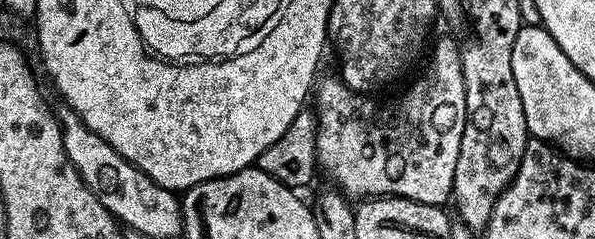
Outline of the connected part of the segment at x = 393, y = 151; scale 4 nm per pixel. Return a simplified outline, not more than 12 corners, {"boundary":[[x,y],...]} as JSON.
{"boundary":[[458,42],[386,109],[315,89],[320,168],[357,199],[448,206]]}

